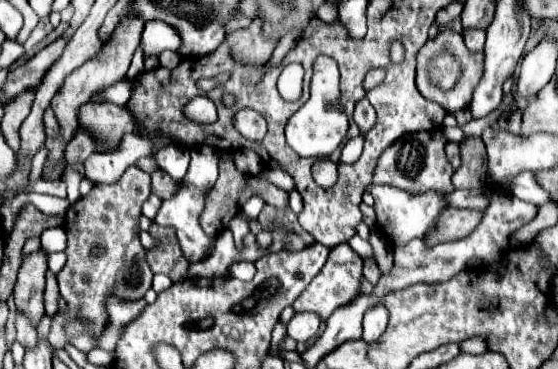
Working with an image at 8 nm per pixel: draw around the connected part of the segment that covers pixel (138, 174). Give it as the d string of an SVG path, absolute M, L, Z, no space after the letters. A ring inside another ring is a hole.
M132 165L114 185L94 185L94 189L86 197L68 207L64 217L64 227L68 233L68 261L56 275L62 299L66 301L66 309L64 313L56 313L52 317L52 327L48 333L48 341L56 349L66 347L66 343L82 349L84 353L96 349L98 337L108 323L106 299L116 297L122 301L138 301L152 287L152 271L146 263L146 249L142 247L138 237L138 219L142 215L142 203L148 199L148 195L150 173ZM94 249L100 249L100 253L94 255ZM72 319L84 319L88 331L80 337L70 339L66 337L64 323Z

